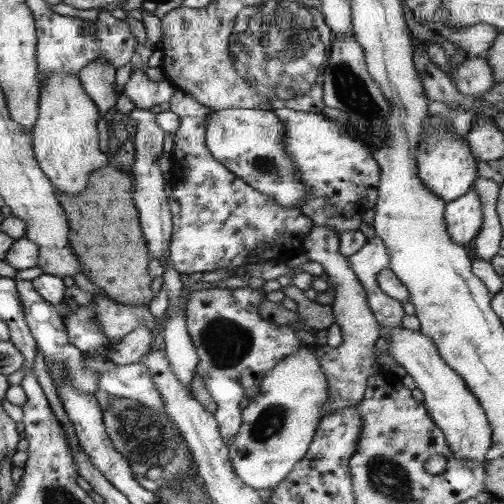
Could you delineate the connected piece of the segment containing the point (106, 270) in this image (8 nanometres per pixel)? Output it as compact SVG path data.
M110 164L99 168L91 173L88 177L88 187L80 193L80 195L76 195L76 197L72 197L72 195L66 195L66 193L62 193L62 191L55 190L55 196L58 198L60 205L63 206L65 213L67 214L68 224L70 227L70 232L68 233L68 242L72 252L75 256L78 257L78 260L81 264L81 273L84 276L87 276L90 279L90 282L93 282L100 290L104 290L105 296L107 296L110 300L114 302L119 302L120 304L126 304L128 306L148 306L150 301L155 297L155 292L152 290L152 281L153 276L149 273L149 264L153 259L151 254L149 253L149 248L147 247L146 239L144 238L140 223L139 223L139 214L137 208L134 205L133 200L133 179L132 175L128 172L124 172Z

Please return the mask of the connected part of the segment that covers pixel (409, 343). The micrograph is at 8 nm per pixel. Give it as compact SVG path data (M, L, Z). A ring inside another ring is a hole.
M378 322L378 330L380 330L379 337L384 336L385 338L390 338L390 342L392 342L391 349L389 350L390 355L406 370L407 374L412 376L417 387L423 392L424 399L422 402L426 405L433 422L438 425L438 429L445 434L445 440L450 450L455 454L455 457L464 460L473 460L474 462L486 461L486 463L488 463L486 455L493 447L490 421L487 419L480 401L472 394L468 385L465 384L464 379L455 370L452 370L452 367L448 366L448 363L440 356L432 339L424 336L424 334L419 331L404 329L402 324L398 324L398 327L392 327L392 329L388 331L388 329L384 329L382 324Z

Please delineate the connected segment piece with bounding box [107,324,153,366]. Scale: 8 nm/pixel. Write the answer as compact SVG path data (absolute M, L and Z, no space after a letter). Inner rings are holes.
M140 324L140 327L136 327L136 330L122 338L114 349L109 349L107 357L118 366L140 363L152 346L152 342L152 330L148 329L146 324Z

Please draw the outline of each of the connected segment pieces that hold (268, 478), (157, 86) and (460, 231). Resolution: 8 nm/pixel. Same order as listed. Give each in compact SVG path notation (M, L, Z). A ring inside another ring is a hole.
M304 345L299 351L281 358L273 369L268 370L260 379L260 390L251 398L248 406L241 410L243 421L238 434L226 442L234 472L242 482L257 491L274 489L287 477L296 462L308 452L316 428L323 419L329 384L315 351L316 345Z
M132 68L131 77L122 93L128 96L138 110L150 109L155 104L166 104L178 90L168 81L156 82L148 79L144 70Z
M472 188L462 198L446 204L444 216L447 231L454 242L463 245L478 236L483 223L483 204L480 203L480 196Z

